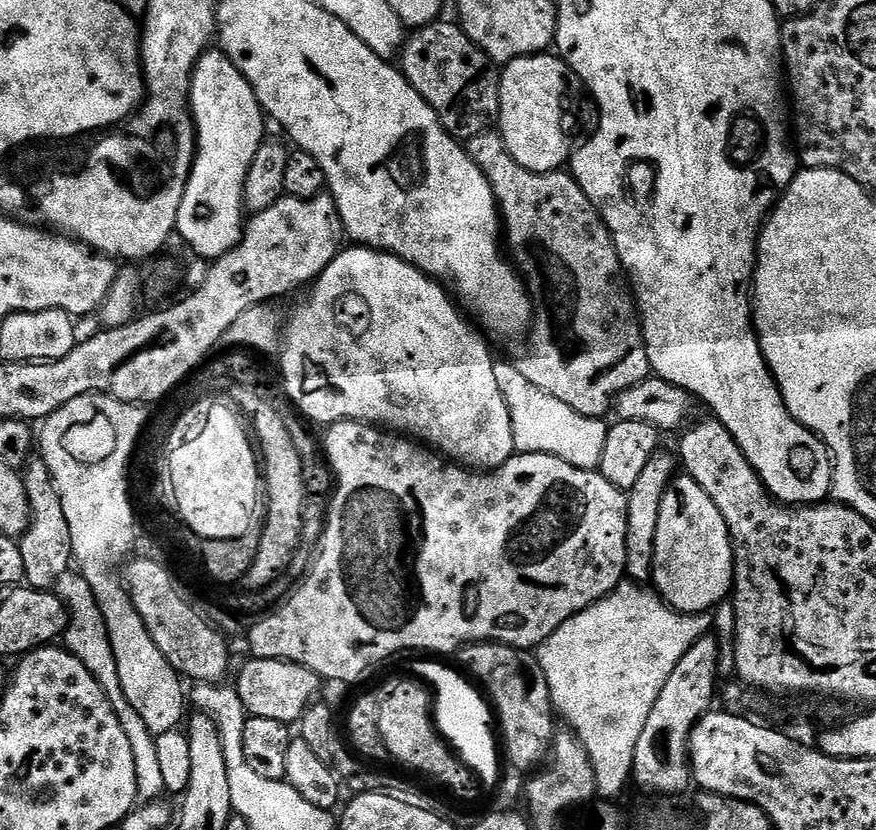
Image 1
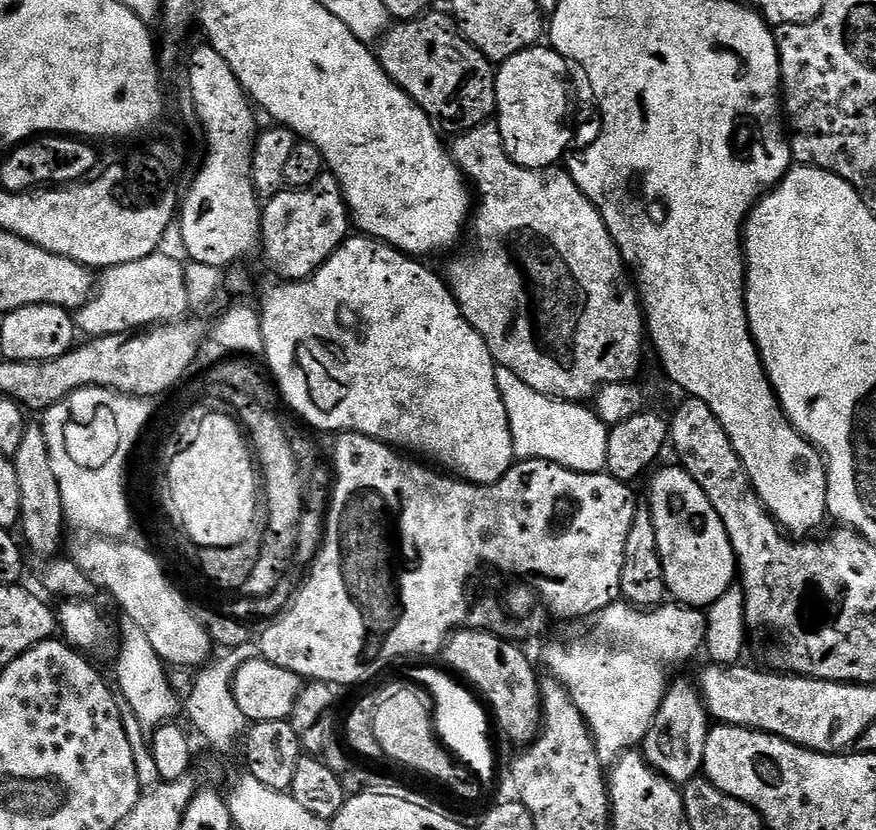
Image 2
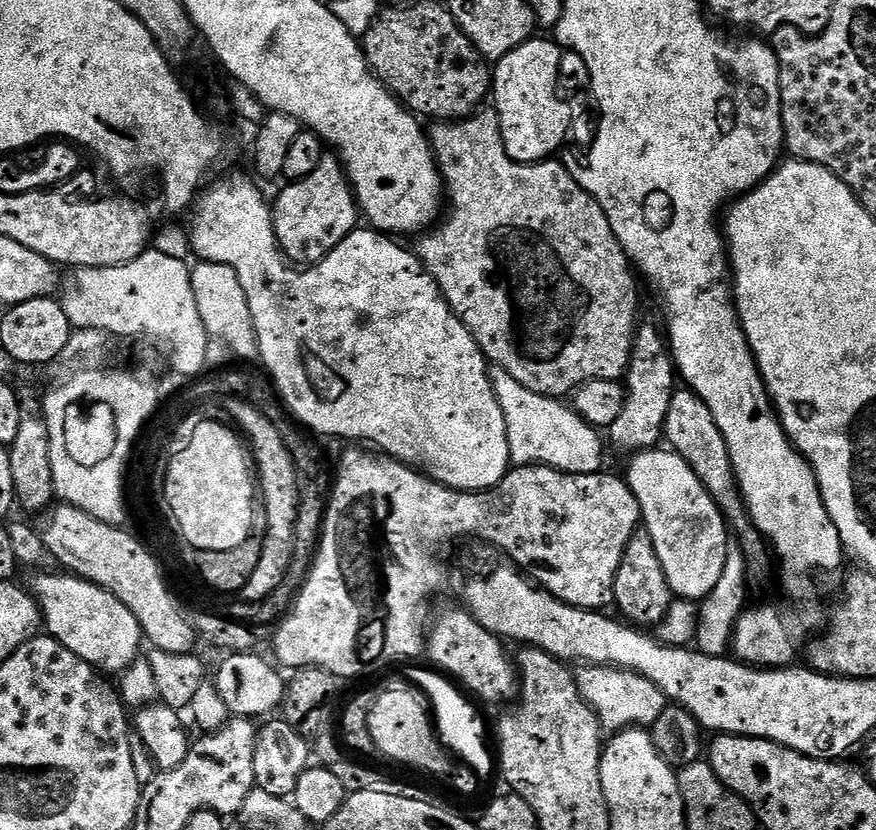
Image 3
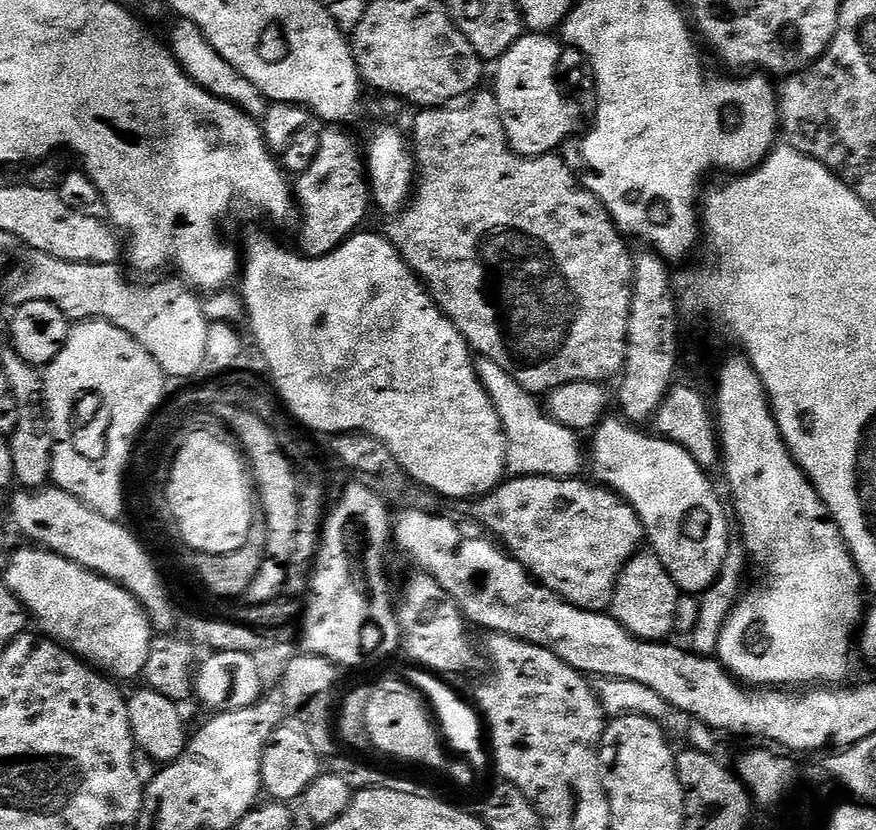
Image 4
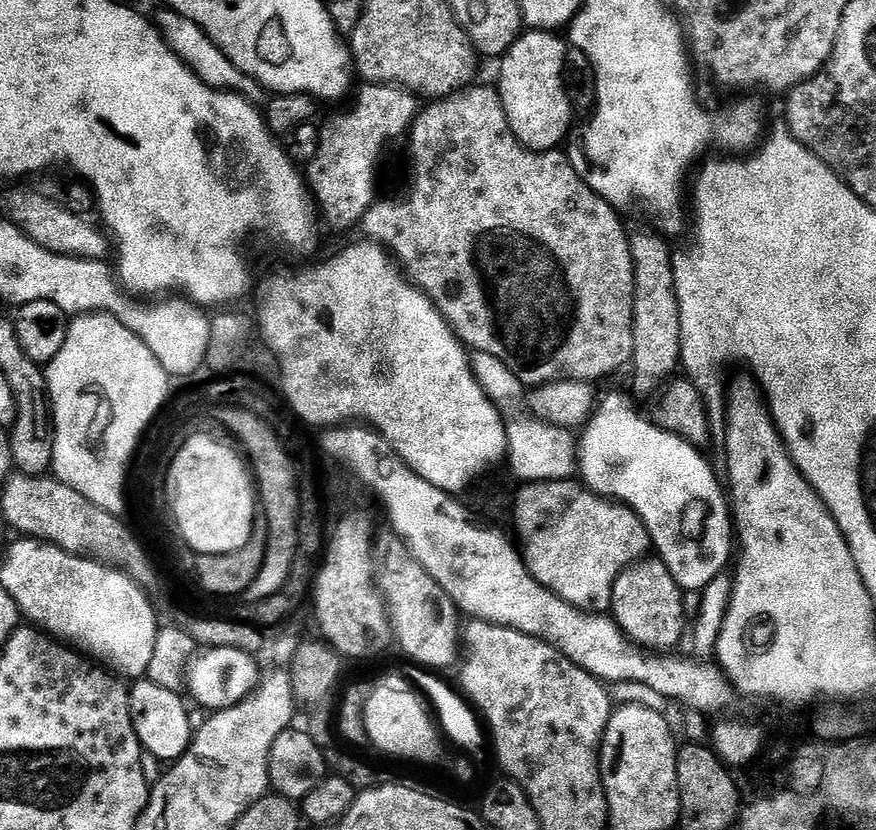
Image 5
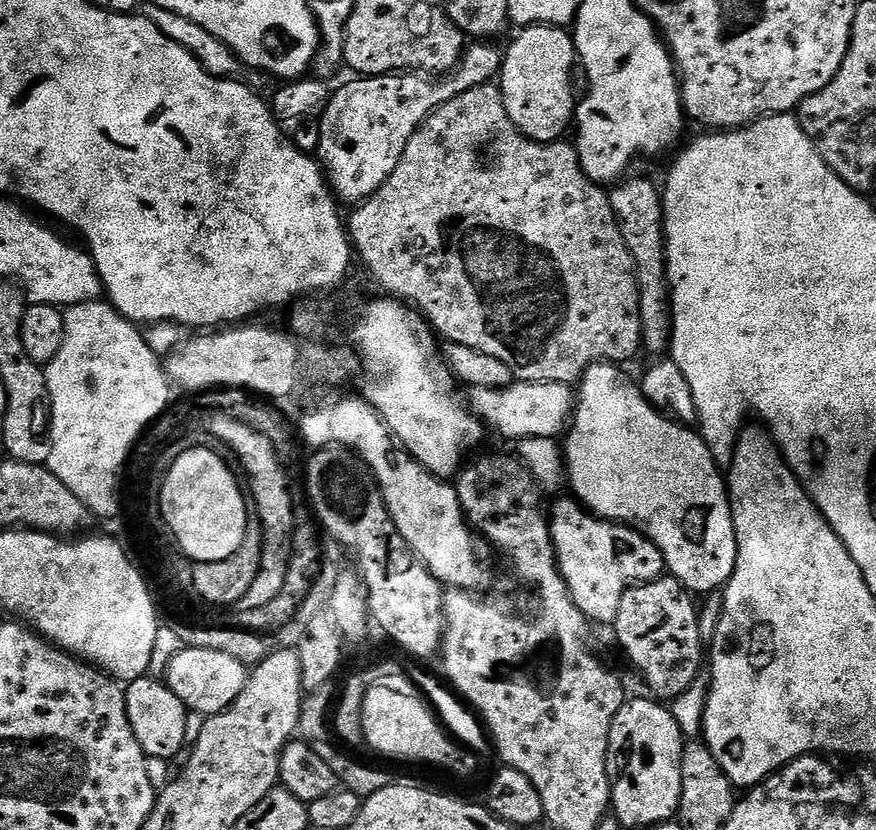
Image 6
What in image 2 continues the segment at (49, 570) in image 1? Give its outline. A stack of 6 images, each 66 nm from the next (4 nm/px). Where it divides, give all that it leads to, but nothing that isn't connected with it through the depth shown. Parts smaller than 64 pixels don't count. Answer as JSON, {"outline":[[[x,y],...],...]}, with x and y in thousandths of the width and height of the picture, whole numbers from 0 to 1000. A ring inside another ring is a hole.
{"outline":[[[37,508],[33,510],[32,517],[30,518],[30,524],[25,527],[25,534],[21,542],[21,547],[16,547],[11,551],[14,560],[16,561],[16,571],[21,571],[21,600],[23,601],[23,629],[21,633],[22,640],[27,640],[26,654],[30,657],[32,654],[32,660],[41,670],[47,670],[47,676],[54,677],[63,671],[70,669],[71,663],[68,659],[73,655],[73,636],[75,637],[75,628],[73,624],[73,611],[71,610],[71,589],[66,586],[66,576],[62,571],[62,561],[57,561],[57,537],[53,537],[53,523],[50,522],[49,514],[45,510]]]}

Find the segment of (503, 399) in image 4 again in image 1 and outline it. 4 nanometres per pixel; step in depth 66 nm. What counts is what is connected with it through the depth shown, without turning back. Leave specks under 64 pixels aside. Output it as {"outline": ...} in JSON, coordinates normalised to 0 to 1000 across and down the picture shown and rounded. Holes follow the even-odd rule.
{"outline":[[[567,437],[564,455],[568,455],[573,480],[578,480],[578,489],[582,494],[582,513],[587,518],[590,546],[628,547],[670,569],[684,565],[695,518],[695,512],[688,505],[660,499],[660,494],[651,494],[651,489],[646,489],[646,484],[640,484],[638,480],[632,480],[632,475],[614,470],[610,460],[600,460],[600,454],[590,446],[588,437]]]}

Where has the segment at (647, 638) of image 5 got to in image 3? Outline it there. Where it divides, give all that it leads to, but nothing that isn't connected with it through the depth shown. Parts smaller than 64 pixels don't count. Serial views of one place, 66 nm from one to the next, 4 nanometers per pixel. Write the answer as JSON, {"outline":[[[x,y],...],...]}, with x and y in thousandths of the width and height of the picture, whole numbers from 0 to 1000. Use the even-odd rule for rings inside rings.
{"outline":[[[737,639],[726,640],[710,667],[710,677],[701,696],[699,722],[702,731],[708,731],[707,741],[726,754],[736,754],[735,752],[751,754],[767,734],[769,722],[767,707],[760,696],[760,687],[756,687],[756,677],[751,677],[751,663],[747,658],[747,648],[742,648]]]}

